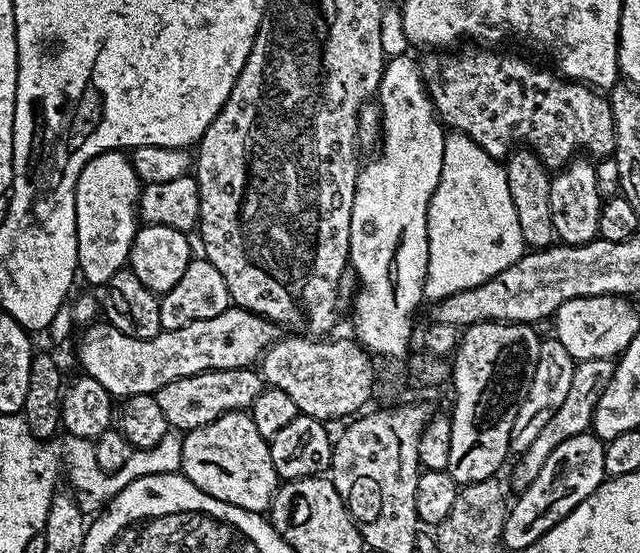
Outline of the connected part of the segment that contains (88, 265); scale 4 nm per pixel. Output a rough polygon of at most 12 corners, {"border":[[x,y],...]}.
{"border":[[102,153],[75,188],[78,272],[106,285],[131,260],[141,182]]}

